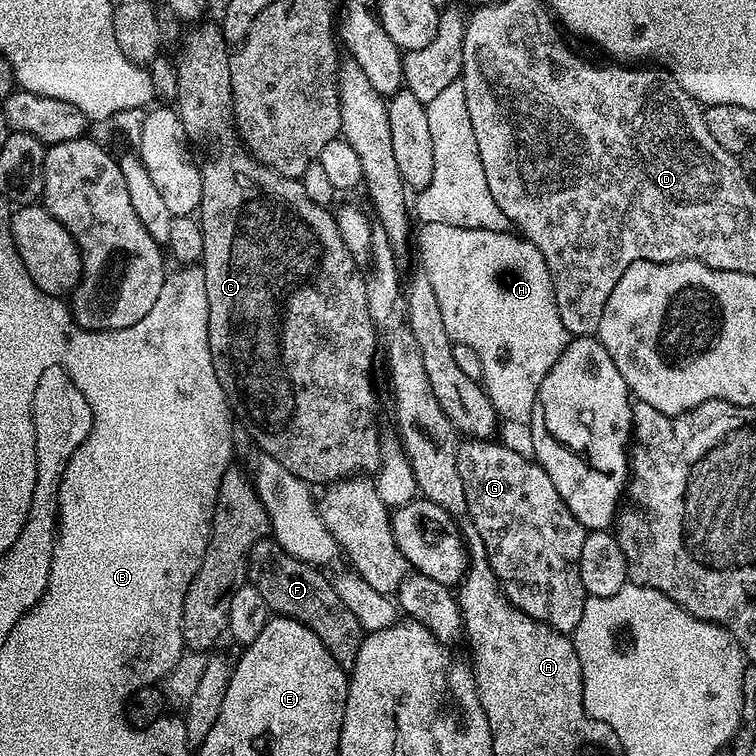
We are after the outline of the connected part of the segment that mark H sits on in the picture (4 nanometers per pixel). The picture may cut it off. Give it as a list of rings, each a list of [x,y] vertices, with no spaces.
[[[446,222],[421,223],[420,227],[420,260],[422,271],[430,280],[434,288],[435,297],[438,298],[439,309],[442,312],[442,322],[448,331],[451,341],[470,346],[474,354],[478,354],[478,362],[482,362],[482,385],[485,394],[489,396],[492,408],[497,417],[504,422],[522,422],[527,425],[532,418],[532,411],[536,405],[538,386],[542,378],[550,370],[562,354],[562,350],[569,342],[566,326],[562,326],[562,318],[558,314],[558,302],[554,302],[554,282],[550,278],[550,270],[546,266],[546,258],[542,258],[542,250],[515,231],[499,232],[498,230],[478,230],[477,228],[463,228],[462,226],[446,226]]]

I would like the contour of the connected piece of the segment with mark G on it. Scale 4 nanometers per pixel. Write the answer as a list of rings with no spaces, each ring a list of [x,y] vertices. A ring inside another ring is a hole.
[[[464,438],[457,443],[458,478],[462,478],[462,490],[466,492],[467,519],[472,520],[480,535],[479,543],[484,549],[484,557],[496,575],[504,597],[518,610],[522,610],[522,614],[530,614],[530,618],[554,630],[571,634],[578,626],[586,599],[578,570],[578,558],[582,554],[586,530],[578,518],[570,514],[558,490],[554,490],[550,474],[546,474],[546,470],[535,459],[527,455],[524,457],[516,451],[520,450],[492,438]]]

